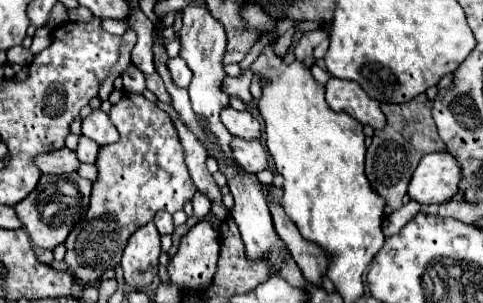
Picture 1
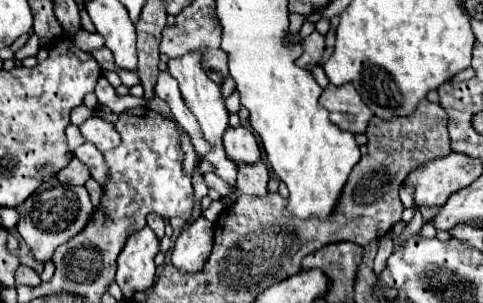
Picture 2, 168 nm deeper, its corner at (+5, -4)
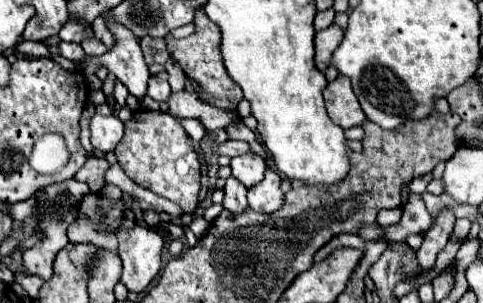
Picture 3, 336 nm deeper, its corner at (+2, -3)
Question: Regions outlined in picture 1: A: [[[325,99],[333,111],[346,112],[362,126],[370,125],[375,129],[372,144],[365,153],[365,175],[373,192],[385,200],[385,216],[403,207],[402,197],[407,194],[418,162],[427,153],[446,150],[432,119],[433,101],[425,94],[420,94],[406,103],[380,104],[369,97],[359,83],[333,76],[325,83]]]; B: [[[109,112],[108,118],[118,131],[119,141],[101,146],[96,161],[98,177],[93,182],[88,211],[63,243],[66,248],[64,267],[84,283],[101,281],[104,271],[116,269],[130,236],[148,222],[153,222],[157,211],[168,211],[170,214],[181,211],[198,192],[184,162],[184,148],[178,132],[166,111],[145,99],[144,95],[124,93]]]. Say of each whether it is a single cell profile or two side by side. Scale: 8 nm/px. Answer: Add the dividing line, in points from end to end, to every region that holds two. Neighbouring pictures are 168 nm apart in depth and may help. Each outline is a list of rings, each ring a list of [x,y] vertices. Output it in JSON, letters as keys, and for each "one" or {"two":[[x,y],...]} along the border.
{"A":{"two":[[381,104],[380,109],[384,115],[384,125],[375,130]]},"B":"one"}

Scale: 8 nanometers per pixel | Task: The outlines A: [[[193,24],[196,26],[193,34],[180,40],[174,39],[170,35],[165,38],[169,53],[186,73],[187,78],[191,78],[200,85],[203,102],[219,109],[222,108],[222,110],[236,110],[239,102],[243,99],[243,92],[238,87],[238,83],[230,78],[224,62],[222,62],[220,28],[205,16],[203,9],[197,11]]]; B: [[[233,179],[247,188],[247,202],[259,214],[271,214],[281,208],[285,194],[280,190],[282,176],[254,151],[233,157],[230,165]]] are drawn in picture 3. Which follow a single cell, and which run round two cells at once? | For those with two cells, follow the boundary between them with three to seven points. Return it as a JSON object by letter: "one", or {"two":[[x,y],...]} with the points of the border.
{"A":"one","B":{"two":[[267,168],[263,173],[261,181],[247,189]]}}

